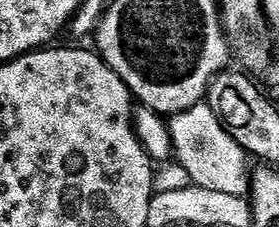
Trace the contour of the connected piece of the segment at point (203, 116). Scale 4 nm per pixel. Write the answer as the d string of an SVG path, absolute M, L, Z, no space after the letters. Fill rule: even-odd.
M209 104L193 105L187 113L175 113L168 121L173 156L191 176L191 186L220 191L223 194L246 197L250 192L252 165L248 154L232 139L232 135L222 125L222 121Z

